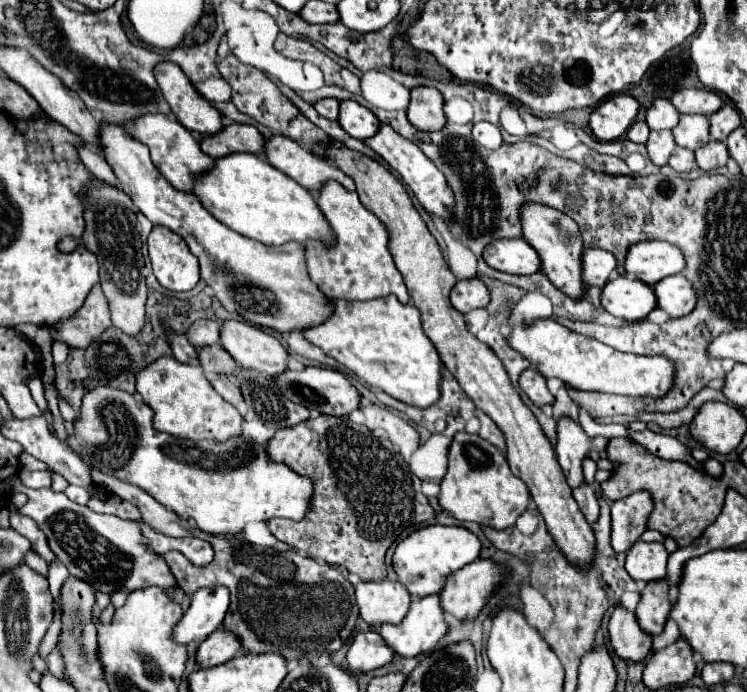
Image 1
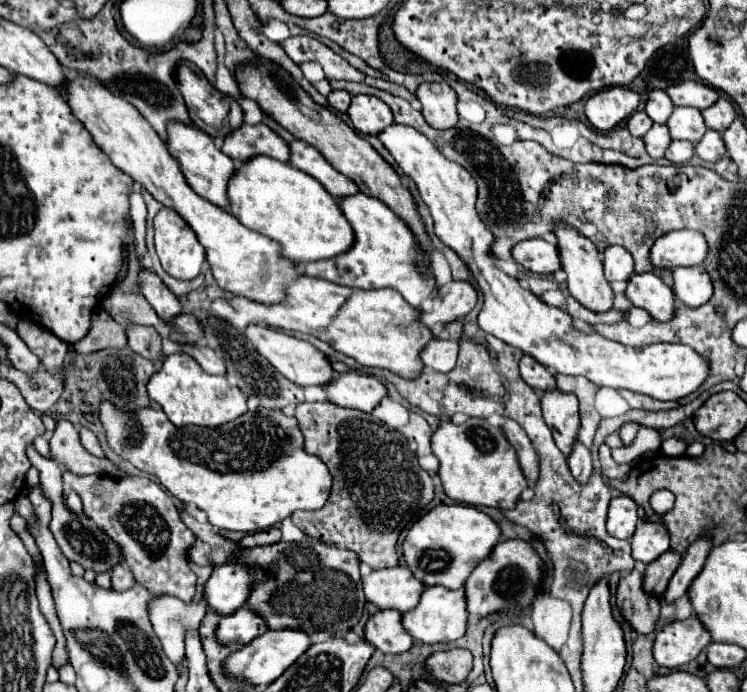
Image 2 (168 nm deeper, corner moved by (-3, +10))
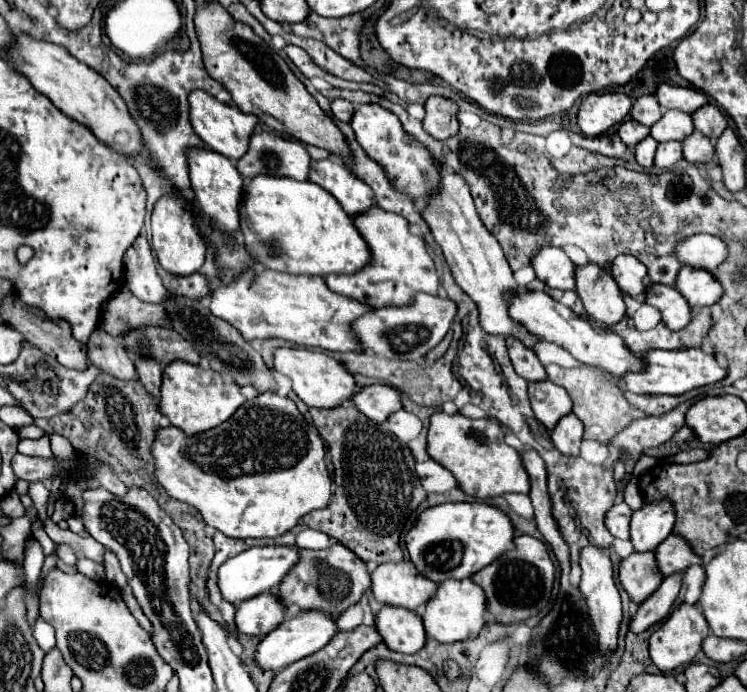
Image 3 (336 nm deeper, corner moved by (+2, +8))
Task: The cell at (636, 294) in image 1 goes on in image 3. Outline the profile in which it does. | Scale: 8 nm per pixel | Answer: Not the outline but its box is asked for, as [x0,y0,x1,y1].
[645,285,691,331]

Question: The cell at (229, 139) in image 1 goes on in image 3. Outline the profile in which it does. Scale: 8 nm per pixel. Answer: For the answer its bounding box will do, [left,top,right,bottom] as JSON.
[237,133,311,181]

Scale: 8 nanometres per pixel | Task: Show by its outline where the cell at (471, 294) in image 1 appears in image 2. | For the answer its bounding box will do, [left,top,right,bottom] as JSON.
[422,281,478,327]

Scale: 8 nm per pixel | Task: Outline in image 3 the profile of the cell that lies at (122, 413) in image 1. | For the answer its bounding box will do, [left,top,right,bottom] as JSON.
[153,391,331,537]

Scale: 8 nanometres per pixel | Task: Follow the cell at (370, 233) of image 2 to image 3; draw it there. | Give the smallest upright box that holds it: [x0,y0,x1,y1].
[325,207,439,307]

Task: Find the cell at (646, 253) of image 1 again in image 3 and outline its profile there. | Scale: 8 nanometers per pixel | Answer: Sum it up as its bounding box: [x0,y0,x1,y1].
[675,233,729,271]

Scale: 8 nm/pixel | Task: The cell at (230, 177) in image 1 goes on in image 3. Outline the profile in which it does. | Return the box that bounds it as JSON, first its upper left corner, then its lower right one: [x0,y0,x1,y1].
[241,175,371,277]

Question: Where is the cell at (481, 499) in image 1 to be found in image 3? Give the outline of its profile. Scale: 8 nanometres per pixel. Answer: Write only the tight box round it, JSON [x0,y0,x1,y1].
[427,411,529,499]

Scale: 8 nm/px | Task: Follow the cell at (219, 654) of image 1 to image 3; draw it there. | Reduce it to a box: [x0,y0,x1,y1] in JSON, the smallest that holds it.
[237,593,287,635]

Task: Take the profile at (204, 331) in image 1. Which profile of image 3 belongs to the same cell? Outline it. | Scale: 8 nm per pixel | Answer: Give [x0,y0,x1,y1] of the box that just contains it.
[211,271,371,351]

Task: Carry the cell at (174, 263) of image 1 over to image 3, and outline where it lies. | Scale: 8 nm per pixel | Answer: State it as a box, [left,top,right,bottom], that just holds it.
[151,193,207,275]

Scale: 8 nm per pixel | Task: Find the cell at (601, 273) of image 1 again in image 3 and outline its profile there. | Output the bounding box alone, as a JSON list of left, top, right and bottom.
[613,255,649,297]

